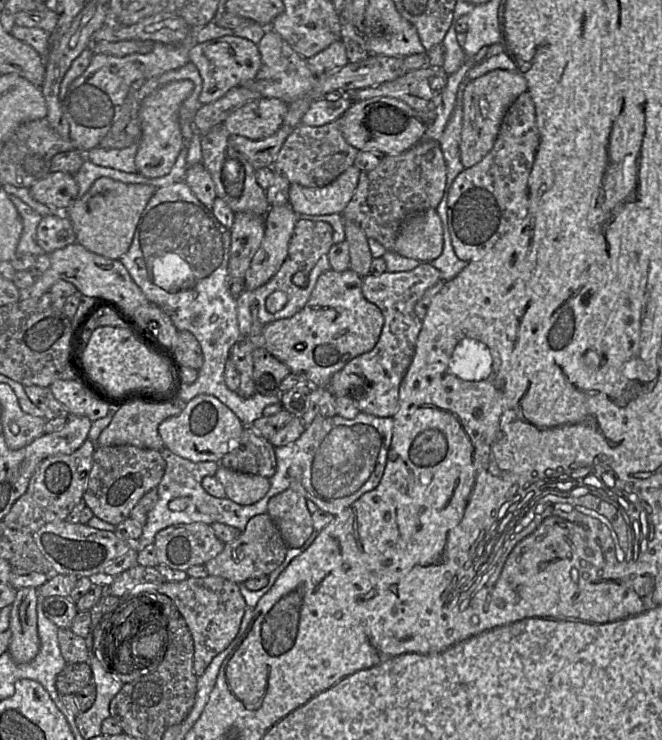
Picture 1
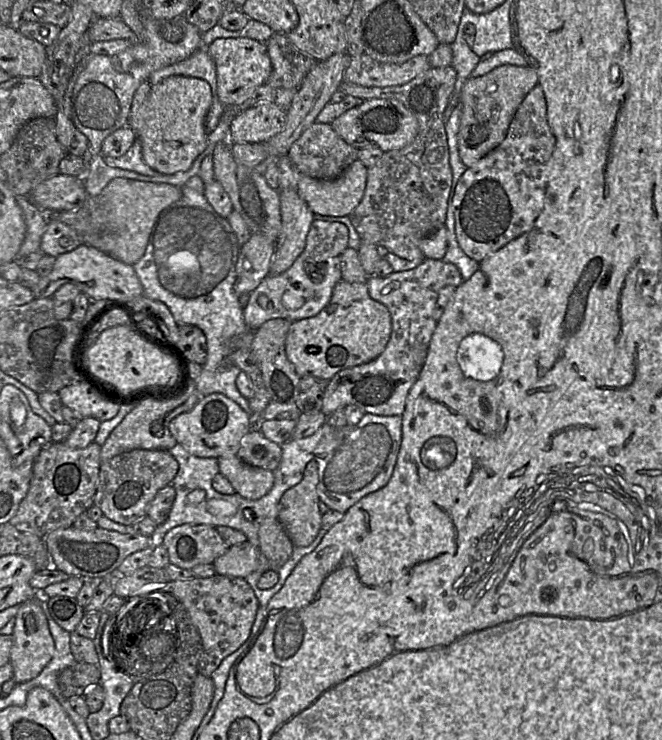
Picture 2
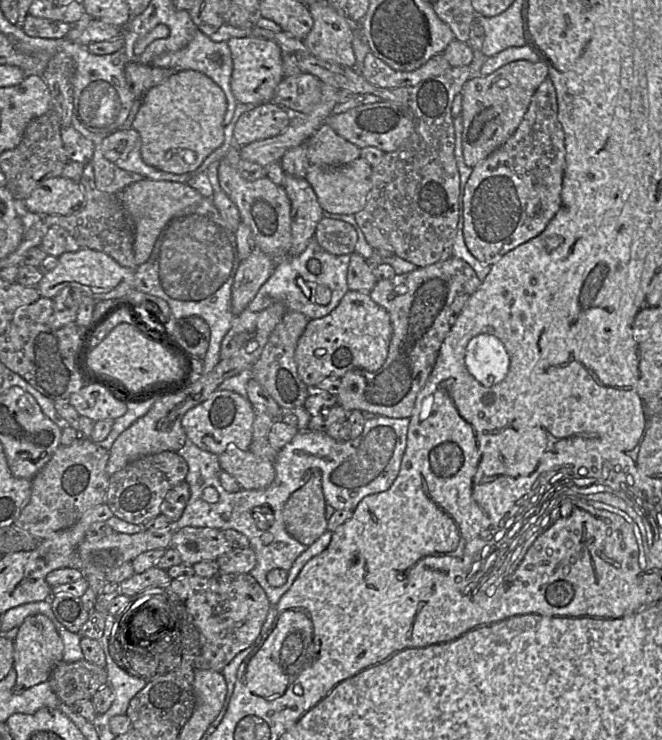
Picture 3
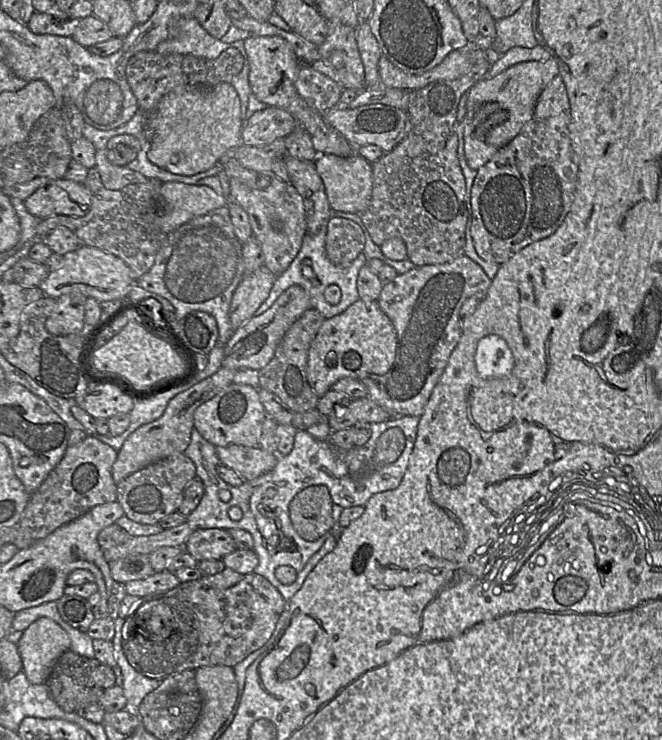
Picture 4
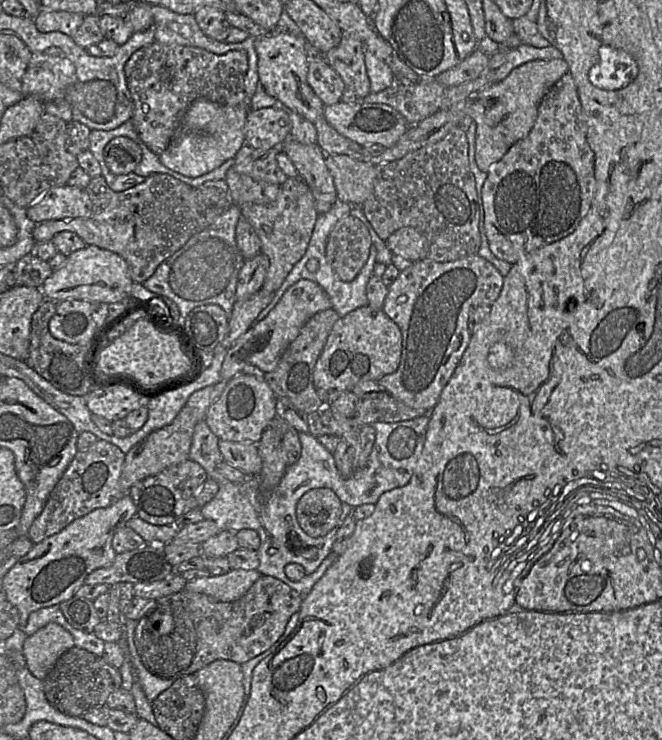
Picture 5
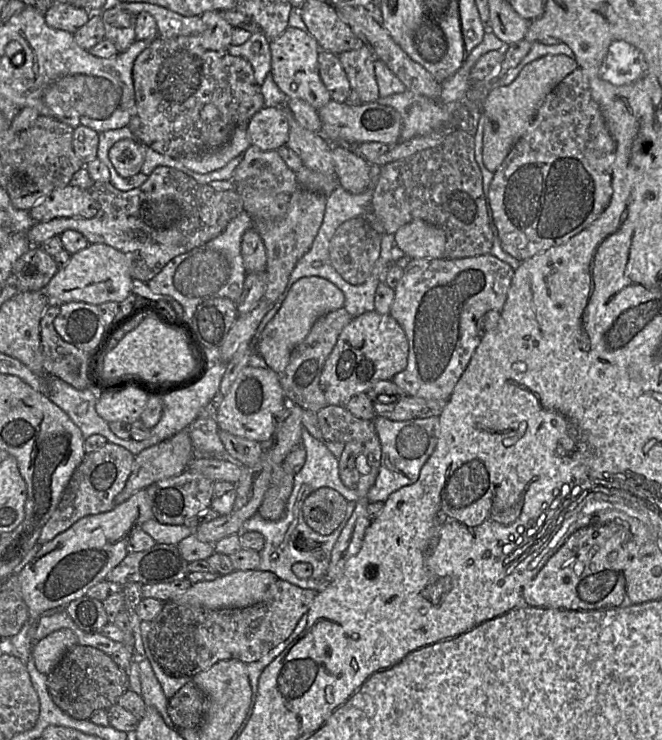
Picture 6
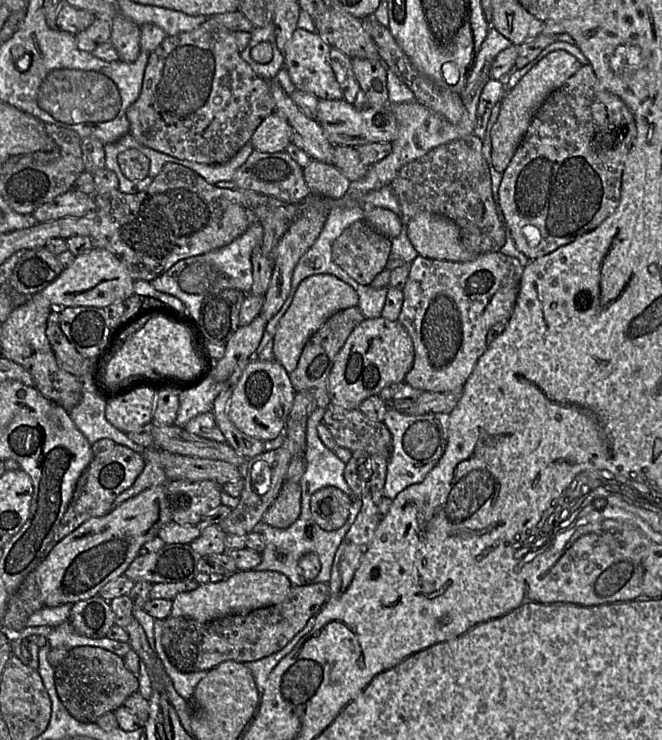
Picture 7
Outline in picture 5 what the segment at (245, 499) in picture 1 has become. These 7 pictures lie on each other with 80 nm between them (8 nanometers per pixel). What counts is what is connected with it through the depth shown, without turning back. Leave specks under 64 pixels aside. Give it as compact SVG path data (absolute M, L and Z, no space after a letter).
M219 440L218 447L226 463L241 470L247 476L259 475L262 459L256 443Z

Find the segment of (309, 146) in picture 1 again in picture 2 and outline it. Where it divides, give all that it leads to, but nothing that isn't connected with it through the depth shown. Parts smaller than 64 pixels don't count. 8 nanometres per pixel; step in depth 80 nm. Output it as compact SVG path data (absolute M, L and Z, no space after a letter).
M315 122L291 145L287 156L302 175L327 180L338 177L357 159L358 151L334 131L331 123Z

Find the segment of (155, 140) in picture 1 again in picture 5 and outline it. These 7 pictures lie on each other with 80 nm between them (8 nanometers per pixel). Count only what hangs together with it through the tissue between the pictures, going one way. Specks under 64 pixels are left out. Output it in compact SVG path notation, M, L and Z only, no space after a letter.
M246 94L245 101L237 106L222 106L209 100L194 102L184 114L169 146L159 155L160 162L170 170L191 178L213 171L225 161L233 159L245 145L244 127L249 111L249 100Z

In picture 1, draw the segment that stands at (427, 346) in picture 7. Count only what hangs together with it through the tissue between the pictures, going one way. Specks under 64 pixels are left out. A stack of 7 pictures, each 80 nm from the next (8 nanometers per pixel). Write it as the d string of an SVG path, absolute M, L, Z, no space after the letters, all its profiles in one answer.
M422 262L410 271L385 271L380 275L368 274L362 278L363 296L380 309L384 317L384 325L379 340L371 351L353 358L332 376L327 388L335 398L342 396L351 398L360 412L379 417L393 417L395 415L399 407L399 388L412 362L417 338L422 327L422 319L416 315L415 305L426 293L432 293L433 297L441 289L444 282L441 272L430 262Z

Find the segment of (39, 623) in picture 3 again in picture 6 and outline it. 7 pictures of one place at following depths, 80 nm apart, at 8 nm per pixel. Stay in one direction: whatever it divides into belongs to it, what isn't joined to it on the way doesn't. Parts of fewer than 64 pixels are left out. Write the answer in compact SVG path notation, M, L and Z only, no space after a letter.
M59 629L34 643L31 659L39 672L49 675L64 654L77 644L77 638L72 631Z

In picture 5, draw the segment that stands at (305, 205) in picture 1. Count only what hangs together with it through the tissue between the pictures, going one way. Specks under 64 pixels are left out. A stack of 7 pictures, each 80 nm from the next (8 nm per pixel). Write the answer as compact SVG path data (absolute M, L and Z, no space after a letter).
M329 154L325 163L333 177L337 200L361 207L373 192L376 167L343 154Z

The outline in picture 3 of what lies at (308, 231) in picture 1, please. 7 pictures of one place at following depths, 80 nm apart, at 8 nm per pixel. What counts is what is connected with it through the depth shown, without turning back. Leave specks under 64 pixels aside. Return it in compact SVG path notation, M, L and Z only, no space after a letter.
M323 217L316 226L313 238L332 255L350 256L355 253L358 234L355 228L345 221Z

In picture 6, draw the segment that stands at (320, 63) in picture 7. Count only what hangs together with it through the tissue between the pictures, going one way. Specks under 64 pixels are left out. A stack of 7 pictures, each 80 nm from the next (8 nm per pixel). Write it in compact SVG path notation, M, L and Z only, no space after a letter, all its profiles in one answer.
M288 27L278 38L269 42L269 49L270 76L288 98L304 100L317 110L332 100L319 75L318 56L321 49L312 35L301 29Z

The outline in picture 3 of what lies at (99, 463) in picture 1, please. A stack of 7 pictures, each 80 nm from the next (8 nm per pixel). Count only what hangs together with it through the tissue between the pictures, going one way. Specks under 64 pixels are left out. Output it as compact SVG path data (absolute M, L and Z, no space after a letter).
M165 451L132 461L109 476L105 503L113 515L130 524L140 525L161 514L161 505L167 493L185 481L186 461L176 452Z

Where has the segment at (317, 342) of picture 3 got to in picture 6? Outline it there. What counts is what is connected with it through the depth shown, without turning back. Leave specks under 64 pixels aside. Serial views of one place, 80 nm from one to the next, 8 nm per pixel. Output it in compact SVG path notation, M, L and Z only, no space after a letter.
M371 311L354 317L340 333L321 373L327 403L345 407L353 396L366 393L375 383L391 380L406 368L408 352L405 332L390 315Z

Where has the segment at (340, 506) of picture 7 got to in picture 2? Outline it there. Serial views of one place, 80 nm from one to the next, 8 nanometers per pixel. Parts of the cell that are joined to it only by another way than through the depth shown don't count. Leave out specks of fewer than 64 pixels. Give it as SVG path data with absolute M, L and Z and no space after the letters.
M310 461L301 482L286 490L279 501L278 520L294 547L310 545L321 530L325 511L317 494L318 480L317 464Z

